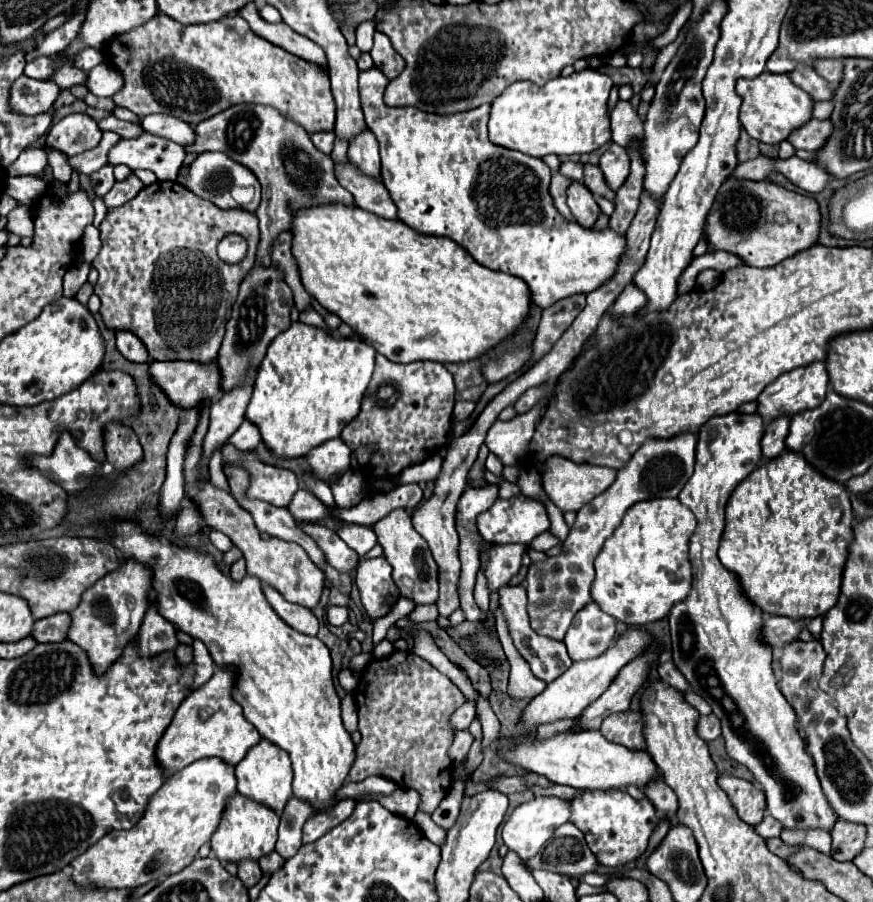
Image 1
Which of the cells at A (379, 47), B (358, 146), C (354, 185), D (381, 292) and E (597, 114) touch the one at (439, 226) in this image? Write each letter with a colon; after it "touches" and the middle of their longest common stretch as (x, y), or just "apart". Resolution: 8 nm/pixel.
A: touches (382, 71)
B: touches (378, 151)
C: touches (391, 198)
D: touches (470, 255)
E: touches (504, 146)

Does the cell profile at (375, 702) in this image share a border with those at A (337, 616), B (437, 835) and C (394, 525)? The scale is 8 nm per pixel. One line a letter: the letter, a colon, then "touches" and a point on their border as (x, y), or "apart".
A: apart
B: touches (424, 813)
C: apart

